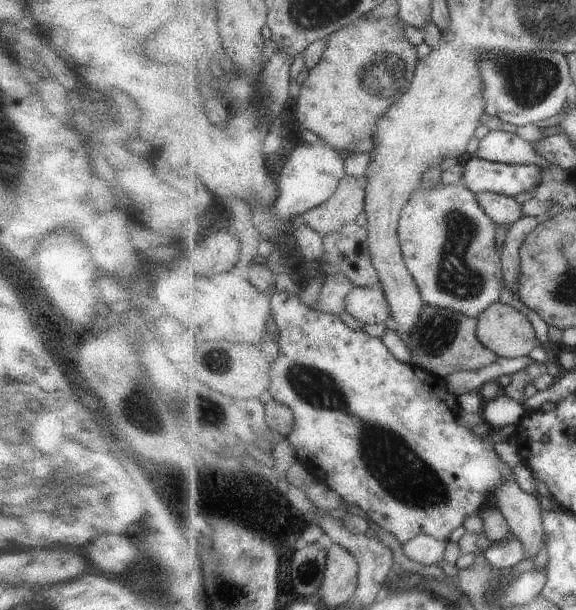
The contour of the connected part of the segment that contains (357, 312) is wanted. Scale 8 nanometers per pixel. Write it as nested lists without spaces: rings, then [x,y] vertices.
[[[382,285],[356,287],[346,300],[347,312],[365,324],[386,323],[394,320],[388,296]]]

